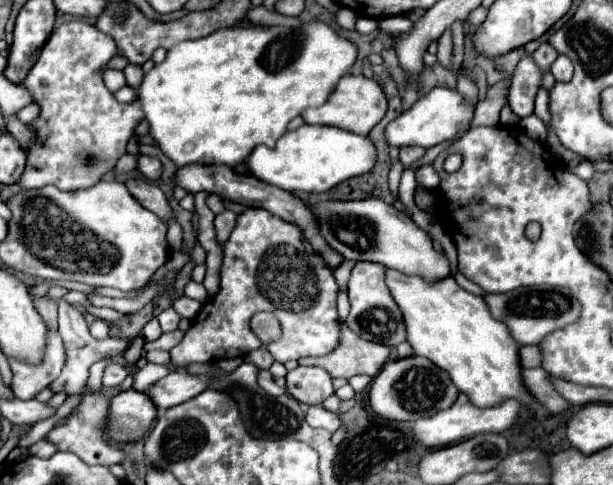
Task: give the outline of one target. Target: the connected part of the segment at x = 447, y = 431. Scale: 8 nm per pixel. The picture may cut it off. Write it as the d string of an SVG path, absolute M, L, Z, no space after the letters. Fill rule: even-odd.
M461 393L459 399L445 411L439 411L437 415L433 417L427 417L427 419L419 419L415 425L413 425L413 435L415 439L425 445L425 447L445 447L445 445L451 445L451 443L457 443L457 441L463 441L467 437L473 437L477 435L479 431L481 433L503 433L507 429L511 429L517 419L519 419L519 411L521 411L521 401L517 399L507 399L495 407L487 407L487 409L481 409L481 407L475 407L471 405L471 401L467 401L467 395Z

